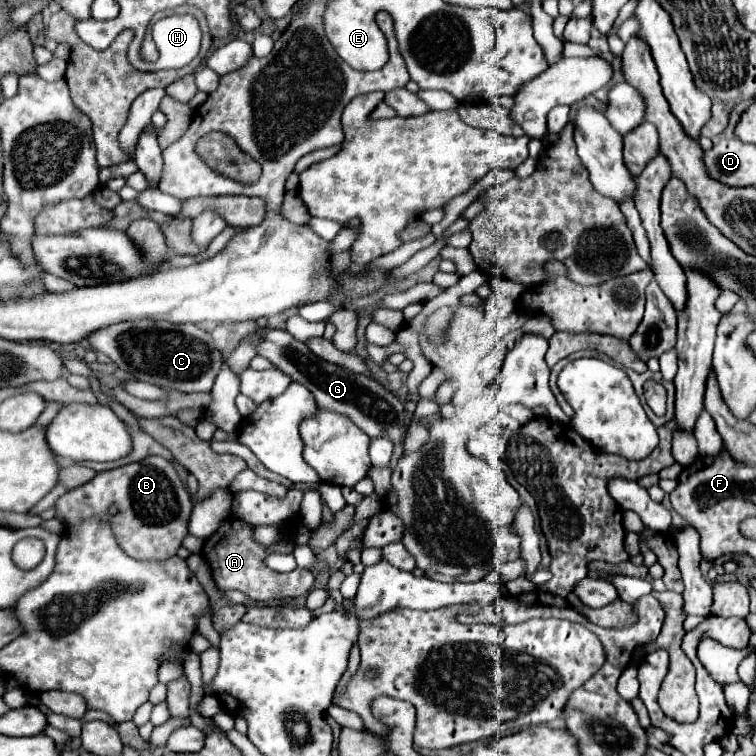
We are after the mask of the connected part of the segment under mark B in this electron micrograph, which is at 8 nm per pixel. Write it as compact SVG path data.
M149 455L139 463L129 463L111 471L97 473L83 487L71 489L55 503L57 519L69 525L79 523L79 515L107 515L107 509L117 505L117 515L111 517L111 527L117 535L121 549L137 561L167 561L181 547L187 535L191 517L191 497L177 477L171 461Z

